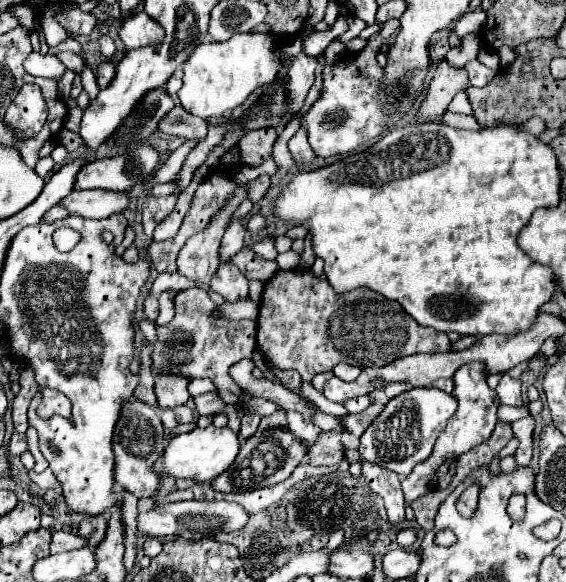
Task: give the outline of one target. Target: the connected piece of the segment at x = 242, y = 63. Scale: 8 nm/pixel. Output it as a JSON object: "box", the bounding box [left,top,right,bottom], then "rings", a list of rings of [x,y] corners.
{"box":[178,33,280,121],"rings":[[[238,33],[224,43],[198,45],[184,63],[184,85],[178,91],[182,107],[204,121],[230,115],[258,87],[274,81],[280,67],[276,49],[278,41],[270,33]]]}

